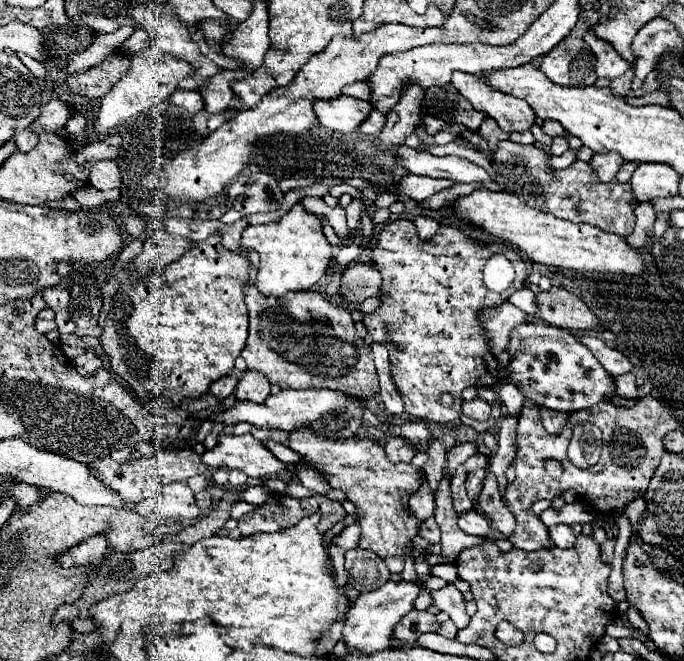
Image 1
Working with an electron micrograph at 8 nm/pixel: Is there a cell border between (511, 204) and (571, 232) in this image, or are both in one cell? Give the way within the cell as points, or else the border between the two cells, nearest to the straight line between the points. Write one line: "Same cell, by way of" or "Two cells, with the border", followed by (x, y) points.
Same cell, by way of (549, 231)

